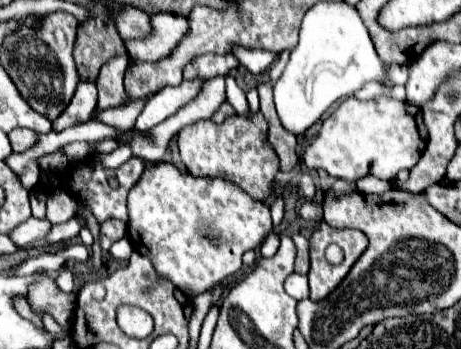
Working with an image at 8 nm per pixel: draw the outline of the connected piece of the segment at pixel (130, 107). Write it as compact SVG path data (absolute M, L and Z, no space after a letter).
M140 98L140 100L128 102L126 106L108 108L108 110L104 110L104 112L98 114L98 120L102 120L104 124L110 124L110 126L120 126L120 130L130 132L130 130L134 130L134 122L136 122L140 110L144 108L146 100L148 98Z

